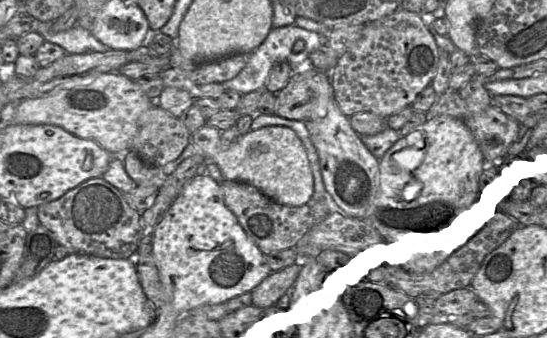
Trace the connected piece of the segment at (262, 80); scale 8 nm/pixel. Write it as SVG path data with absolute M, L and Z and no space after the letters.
M295 25L271 29L263 43L249 54L247 64L240 73L233 79L221 84L225 91L235 91L240 95L266 89L266 82L274 65L279 62L288 62L293 75L312 70L313 67L309 60L309 55L324 44L327 44L325 36Z

